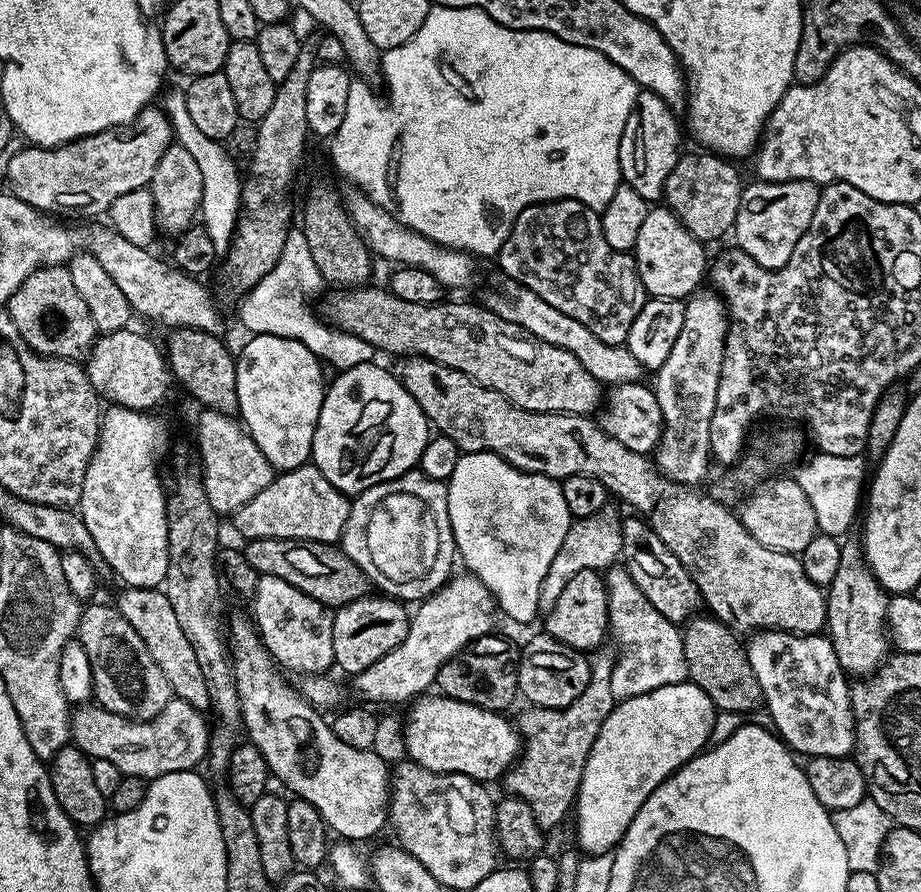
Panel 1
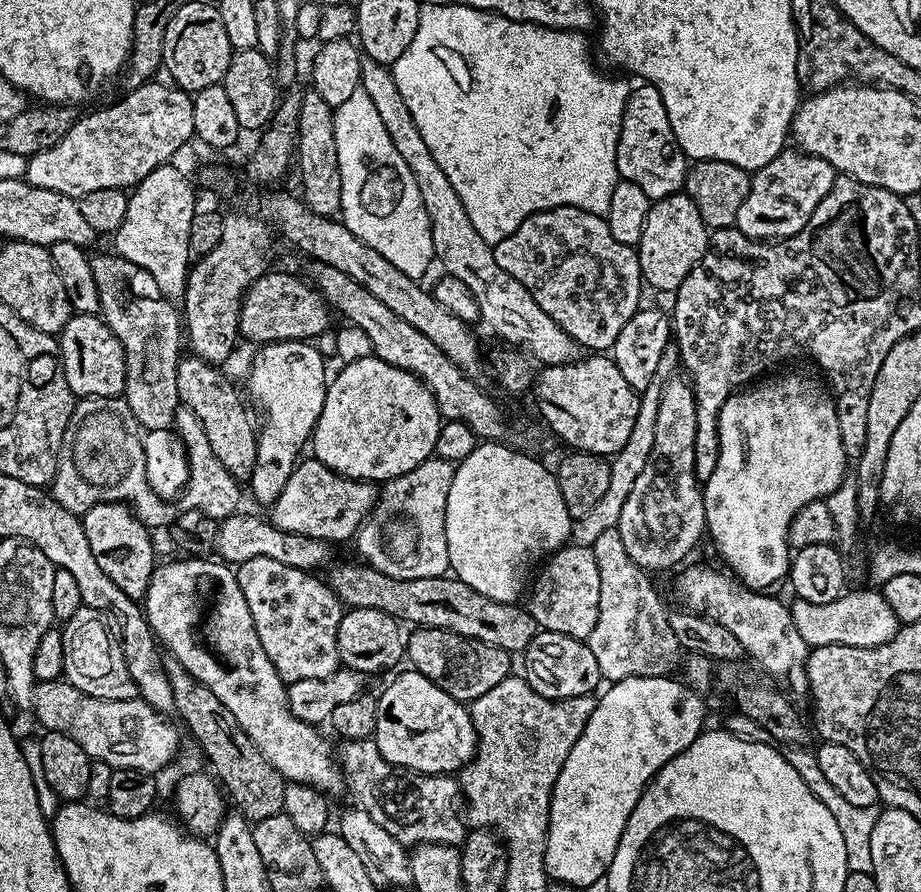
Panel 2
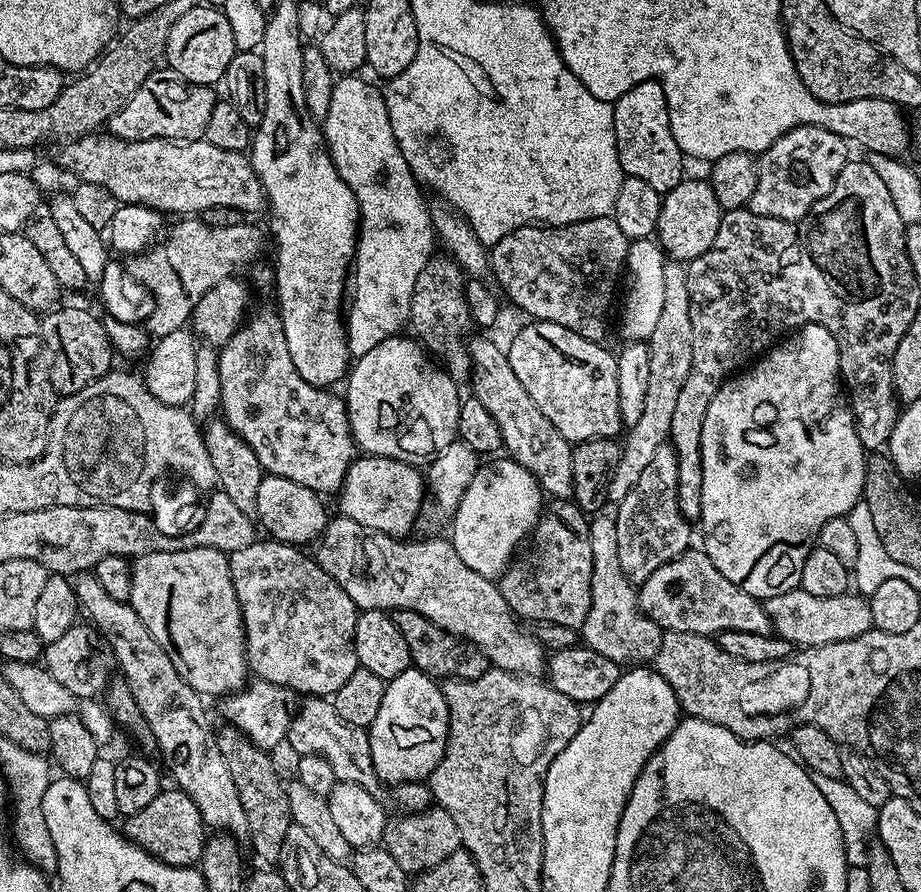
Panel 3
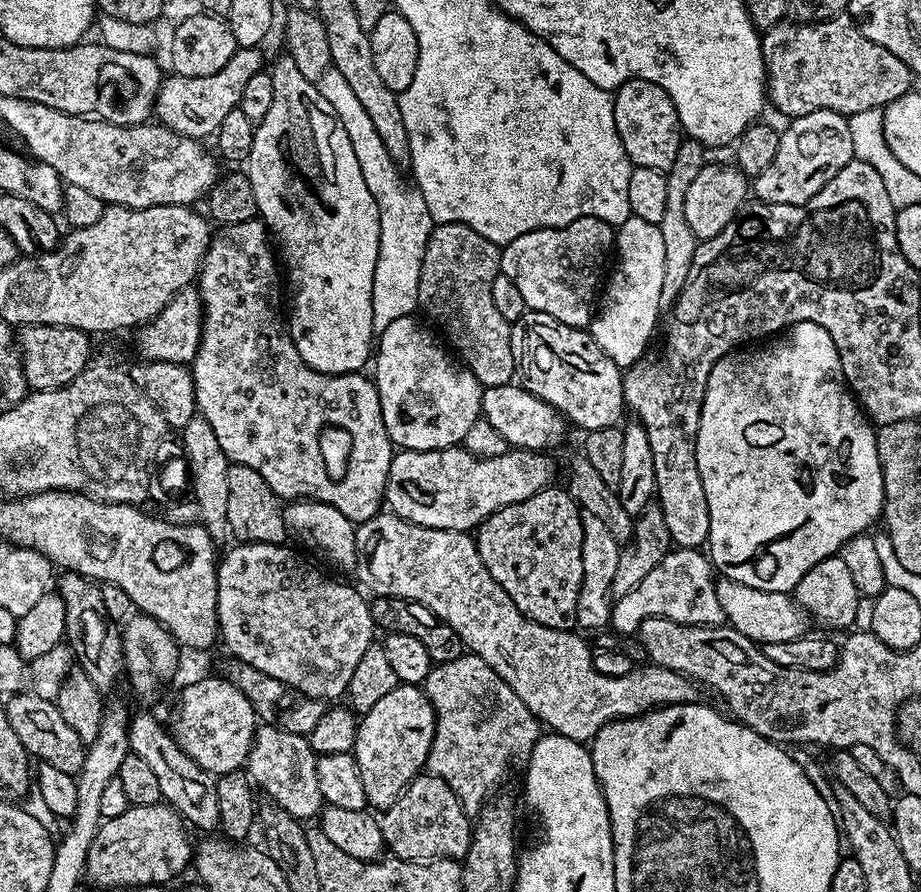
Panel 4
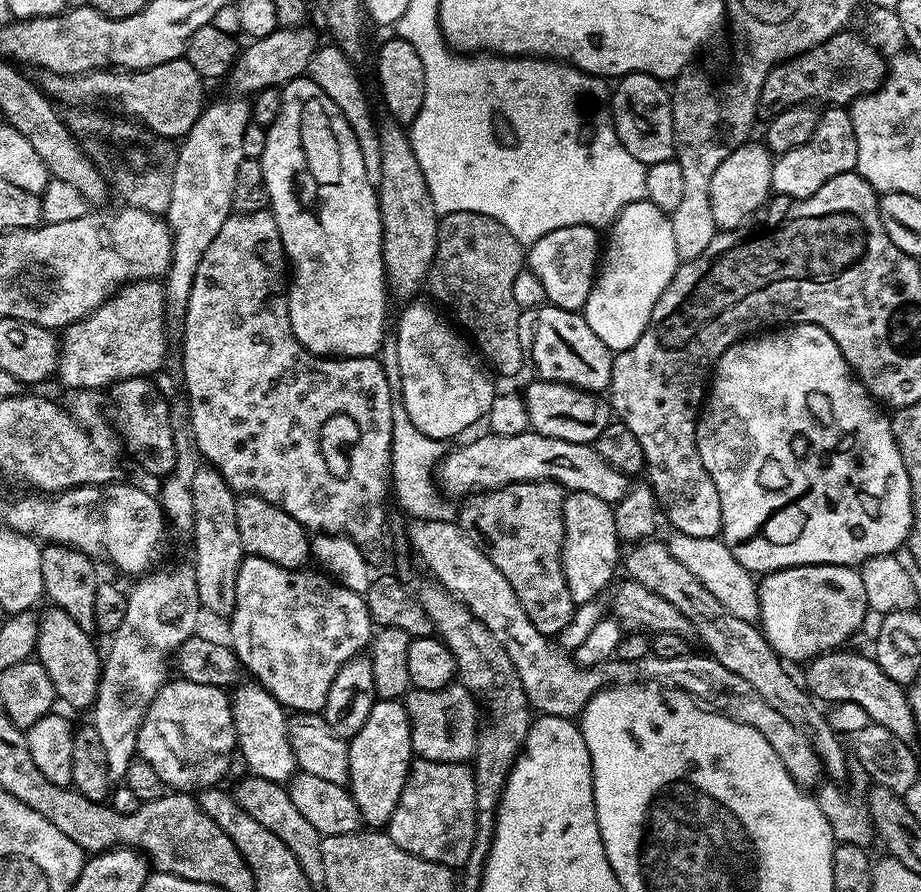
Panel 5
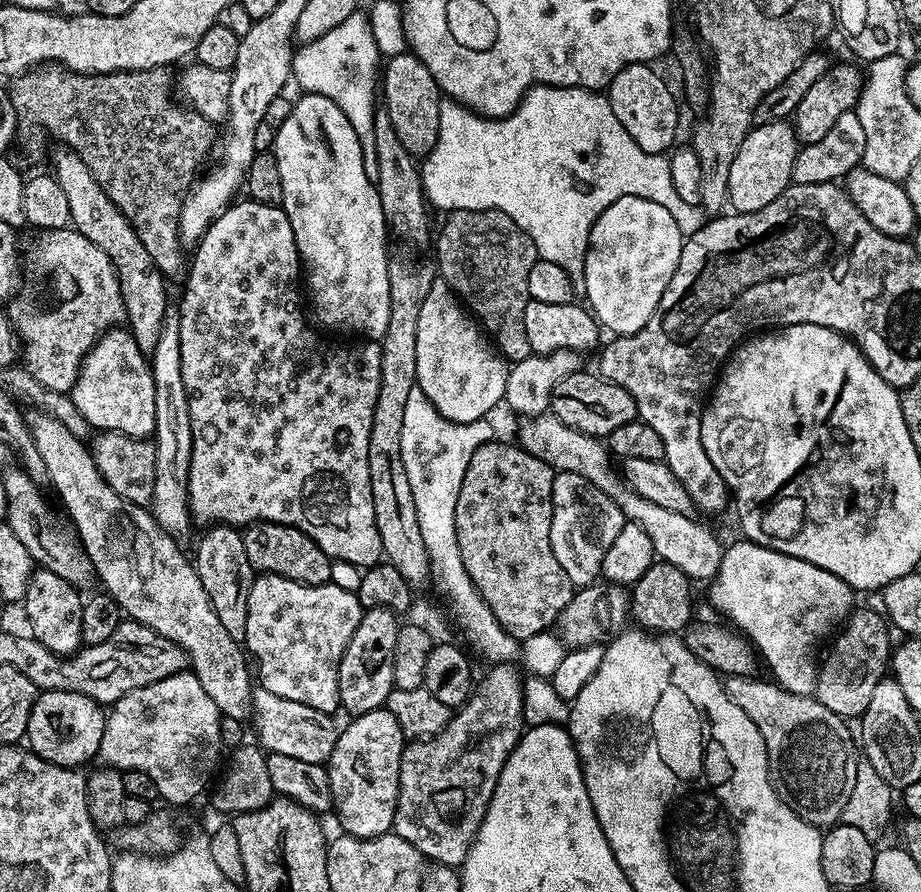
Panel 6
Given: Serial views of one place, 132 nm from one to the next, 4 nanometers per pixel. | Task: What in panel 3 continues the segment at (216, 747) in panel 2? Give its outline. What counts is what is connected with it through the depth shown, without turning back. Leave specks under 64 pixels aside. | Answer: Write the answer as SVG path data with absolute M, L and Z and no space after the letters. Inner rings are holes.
M224 726L216 732L216 741L218 750L222 750L222 758L226 758L226 767L234 777L238 798L242 798L242 810L246 810L247 839L252 839L252 848L258 855L278 859L280 851L285 851L288 831L293 823L285 781L280 781L276 764L268 757L271 755L265 749L254 746L242 730Z

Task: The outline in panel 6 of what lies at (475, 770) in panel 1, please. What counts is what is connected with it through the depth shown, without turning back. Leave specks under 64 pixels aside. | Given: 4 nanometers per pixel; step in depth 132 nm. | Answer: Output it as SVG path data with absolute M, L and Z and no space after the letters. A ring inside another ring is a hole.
M387 707L375 708L370 710L370 714L362 714L347 721L349 724L343 725L342 731L337 735L336 745L332 751L332 756L328 759L326 765L328 777L330 778L330 790L332 791L332 803L334 805L334 816L340 819L340 824L345 833L349 836L357 836L358 838L374 838L381 836L387 832L393 831L392 823L394 822L394 814L396 813L396 803L398 802L398 794L400 793L400 763L402 762L402 754L406 738L402 734L402 726L398 726L398 718L394 718L394 714L390 714Z

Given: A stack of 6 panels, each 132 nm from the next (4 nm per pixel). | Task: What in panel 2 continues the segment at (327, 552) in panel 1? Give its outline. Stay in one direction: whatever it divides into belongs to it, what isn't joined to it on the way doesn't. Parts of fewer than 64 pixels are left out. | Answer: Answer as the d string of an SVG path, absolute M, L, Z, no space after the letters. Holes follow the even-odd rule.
M333 563L327 569L328 576L326 575L328 587L339 598L341 604L348 608L382 610L382 614L390 614L405 625L408 623L408 626L417 628L450 630L459 636L498 646L510 654L523 653L536 637L538 629L527 607L519 603L494 602L494 598L478 594L478 590L466 586L466 582L456 579L451 574L399 580L374 570L371 564L355 563Z

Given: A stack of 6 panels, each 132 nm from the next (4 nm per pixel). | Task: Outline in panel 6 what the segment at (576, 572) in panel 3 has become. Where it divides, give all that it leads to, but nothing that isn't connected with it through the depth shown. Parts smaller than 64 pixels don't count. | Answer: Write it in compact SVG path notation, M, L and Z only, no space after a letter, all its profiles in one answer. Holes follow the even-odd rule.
M492 439L486 444L480 444L474 450L470 464L466 467L465 477L462 478L461 489L458 493L457 508L454 514L454 522L457 528L458 549L461 551L462 562L465 563L467 574L473 580L478 594L485 600L486 605L493 611L494 618L502 627L519 642L530 638L539 632L549 631L555 625L556 619L562 614L566 602L570 602L574 586L570 578L566 578L566 570L558 566L558 558L554 558L554 550L550 546L550 522L552 521L552 483L556 472L544 460L538 459L525 448L512 444L499 444L499 439Z

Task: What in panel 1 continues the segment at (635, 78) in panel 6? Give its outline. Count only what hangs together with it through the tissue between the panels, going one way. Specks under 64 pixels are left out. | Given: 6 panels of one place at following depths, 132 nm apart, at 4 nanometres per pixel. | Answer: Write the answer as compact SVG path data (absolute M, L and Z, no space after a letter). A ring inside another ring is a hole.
M637 91L634 110L626 122L626 130L620 143L620 174L623 183L638 190L638 194L642 194L646 201L656 202L663 197L664 183L682 155L682 124L681 121L680 124L676 121L676 116L674 109L662 98L658 98L658 94Z

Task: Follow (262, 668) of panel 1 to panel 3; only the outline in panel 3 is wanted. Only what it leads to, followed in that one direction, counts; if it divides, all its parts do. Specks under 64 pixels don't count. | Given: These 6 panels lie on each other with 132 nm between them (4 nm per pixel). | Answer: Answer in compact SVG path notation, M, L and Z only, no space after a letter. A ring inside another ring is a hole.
M213 548L147 551L131 565L131 606L146 622L146 630L154 634L154 642L166 650L178 674L205 697L223 698L240 691L250 669L244 649L244 619L230 578L228 556Z

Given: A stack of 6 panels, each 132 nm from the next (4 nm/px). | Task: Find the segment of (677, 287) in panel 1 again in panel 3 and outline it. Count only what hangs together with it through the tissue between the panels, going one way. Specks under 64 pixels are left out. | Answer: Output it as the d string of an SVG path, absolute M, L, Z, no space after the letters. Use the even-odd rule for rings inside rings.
M685 178L674 190L663 193L662 210L658 214L658 226L654 236L665 257L670 260L691 262L706 254L718 234L722 209L709 181Z

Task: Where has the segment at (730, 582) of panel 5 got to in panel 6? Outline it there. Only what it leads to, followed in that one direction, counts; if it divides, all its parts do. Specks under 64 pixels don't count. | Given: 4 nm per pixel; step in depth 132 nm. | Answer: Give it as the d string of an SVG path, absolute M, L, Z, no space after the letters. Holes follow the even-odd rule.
M551 414L534 416L525 419L521 424L524 425L520 428L519 447L544 460L553 470L582 474L582 478L586 478L598 490L606 493L622 510L625 521L642 526L642 530L646 530L661 561L677 567L692 582L710 582L716 577L718 566L724 557L724 548L719 538L706 525L699 524L696 518L666 510L666 506L658 506L632 491L618 475L617 469L616 472L612 469L614 460L603 439L582 434Z

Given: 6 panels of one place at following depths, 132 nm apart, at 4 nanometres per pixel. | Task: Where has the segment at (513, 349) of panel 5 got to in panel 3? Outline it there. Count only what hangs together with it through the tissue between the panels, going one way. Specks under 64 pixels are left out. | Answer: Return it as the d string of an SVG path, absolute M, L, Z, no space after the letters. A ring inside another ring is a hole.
M433 255L426 262L422 274L418 274L418 282L414 282L414 294L410 302L410 328L416 331L415 339L435 357L457 386L467 385L472 379L472 359L466 337L469 335L468 327L472 328L474 323L464 297L465 283L466 274L451 256Z

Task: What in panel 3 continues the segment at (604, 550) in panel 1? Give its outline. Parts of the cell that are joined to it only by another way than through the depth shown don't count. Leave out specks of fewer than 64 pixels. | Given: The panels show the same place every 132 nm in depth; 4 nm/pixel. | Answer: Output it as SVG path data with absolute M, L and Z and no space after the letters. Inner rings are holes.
M665 259L664 269L662 270L662 287L662 310L657 324L654 325L654 334L650 334L650 338L646 341L650 354L650 375L648 385L646 385L646 402L642 409L642 415L638 417L638 422L623 437L618 470L614 470L614 482L610 482L610 490L608 491L609 501L612 502L619 502L622 498L626 498L626 494L630 494L630 486L634 486L634 482L638 482L642 470L650 463L650 457L657 452L658 446L669 443L670 422L674 422L674 410L678 403L678 394L681 392L682 386L686 386L686 377L690 375L694 362L694 326L690 322L688 270L681 261Z

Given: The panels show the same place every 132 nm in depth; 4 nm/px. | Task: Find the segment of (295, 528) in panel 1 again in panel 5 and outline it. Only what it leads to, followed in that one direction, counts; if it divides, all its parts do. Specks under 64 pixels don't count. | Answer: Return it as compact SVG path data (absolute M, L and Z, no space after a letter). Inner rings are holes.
M531 430L513 436L487 434L447 453L438 465L438 484L449 497L467 497L473 492L501 488L527 480L553 480L568 492L585 492L615 506L627 494L629 477L603 461L592 444L562 442Z

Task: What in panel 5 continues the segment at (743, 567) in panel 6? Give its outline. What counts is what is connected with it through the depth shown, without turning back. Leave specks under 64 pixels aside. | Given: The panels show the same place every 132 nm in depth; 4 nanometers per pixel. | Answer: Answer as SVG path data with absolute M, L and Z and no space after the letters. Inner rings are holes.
M803 564L769 572L759 581L760 618L759 627L768 645L780 655L781 660L807 662L823 652L839 649L864 624L864 612L869 611L866 589L855 567L847 564Z

